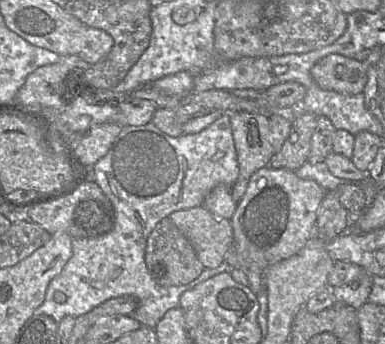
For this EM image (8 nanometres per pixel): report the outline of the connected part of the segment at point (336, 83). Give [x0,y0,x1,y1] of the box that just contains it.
[310,54,368,95]

